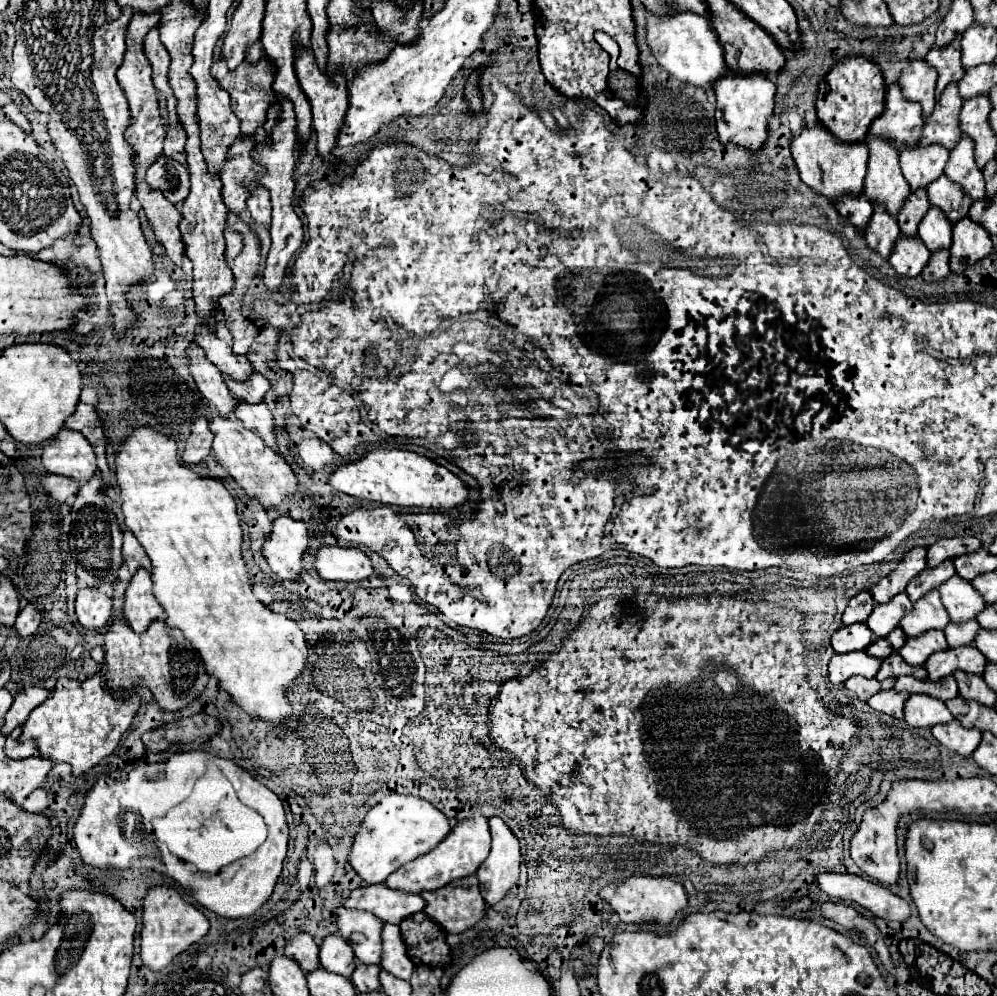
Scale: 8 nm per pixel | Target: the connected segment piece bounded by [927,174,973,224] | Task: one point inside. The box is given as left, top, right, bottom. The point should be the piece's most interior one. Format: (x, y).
(947, 195)

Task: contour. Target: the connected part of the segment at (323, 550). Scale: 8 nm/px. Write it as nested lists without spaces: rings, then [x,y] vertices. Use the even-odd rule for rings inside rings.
[[[319,546],[313,568],[323,580],[337,582],[361,582],[373,574],[371,560],[359,548]]]

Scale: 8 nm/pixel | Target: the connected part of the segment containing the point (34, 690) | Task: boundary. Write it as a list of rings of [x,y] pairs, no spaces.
[[[25,686],[21,692],[17,692],[7,716],[5,716],[5,724],[3,724],[3,734],[11,734],[15,728],[19,728],[25,718],[31,714],[33,708],[37,708],[41,702],[45,702],[45,698],[51,692],[39,686]]]

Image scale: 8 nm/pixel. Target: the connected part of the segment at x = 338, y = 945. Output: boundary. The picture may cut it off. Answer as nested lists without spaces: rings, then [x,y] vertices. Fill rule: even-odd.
[[[329,934],[323,938],[319,946],[319,962],[321,962],[321,968],[341,974],[345,978],[351,976],[357,964],[351,946],[337,934]]]

